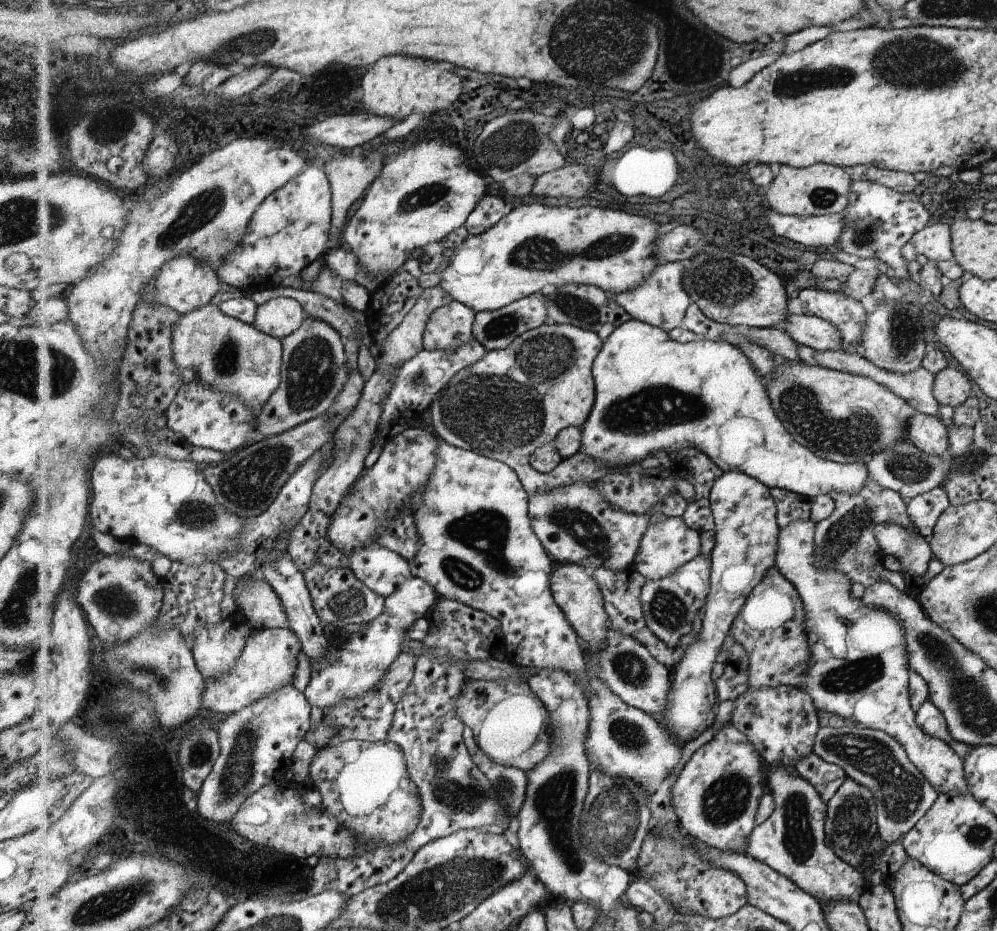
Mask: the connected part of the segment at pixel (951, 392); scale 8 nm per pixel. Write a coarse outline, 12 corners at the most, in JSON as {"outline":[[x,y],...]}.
{"outline":[[953,367],[934,376],[938,406],[960,406],[972,395],[968,376]]}

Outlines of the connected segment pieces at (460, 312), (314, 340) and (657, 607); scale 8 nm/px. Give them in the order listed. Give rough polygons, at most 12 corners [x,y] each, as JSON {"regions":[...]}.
{"regions":[[[452,301],[435,310],[424,349],[457,351],[473,338],[475,310]],[[307,317],[283,339],[265,437],[325,416],[352,374],[345,338]],[[712,556],[663,580],[641,603],[651,631],[678,648],[711,594]]]}

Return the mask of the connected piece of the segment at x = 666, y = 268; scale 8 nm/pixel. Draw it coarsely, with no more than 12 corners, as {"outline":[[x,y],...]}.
{"outline":[[665,262],[638,287],[609,296],[632,319],[669,333],[693,303],[684,266]]}

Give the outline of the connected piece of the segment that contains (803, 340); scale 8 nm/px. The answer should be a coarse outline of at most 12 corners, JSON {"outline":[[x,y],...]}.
{"outline":[[789,315],[777,327],[817,351],[845,351],[841,330],[817,316]]}

